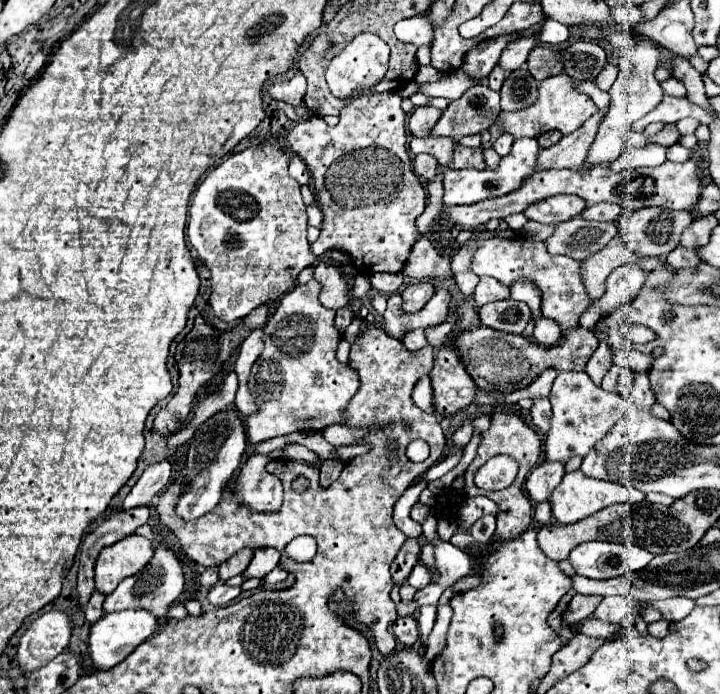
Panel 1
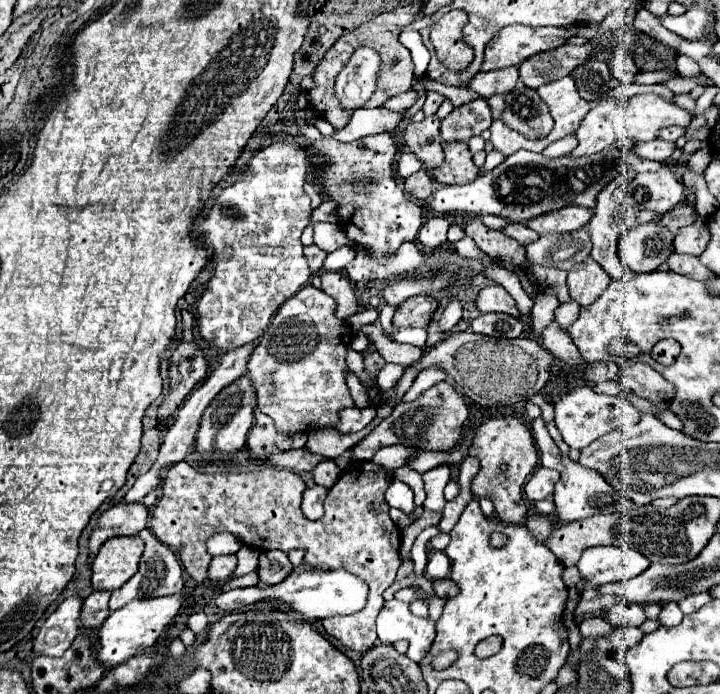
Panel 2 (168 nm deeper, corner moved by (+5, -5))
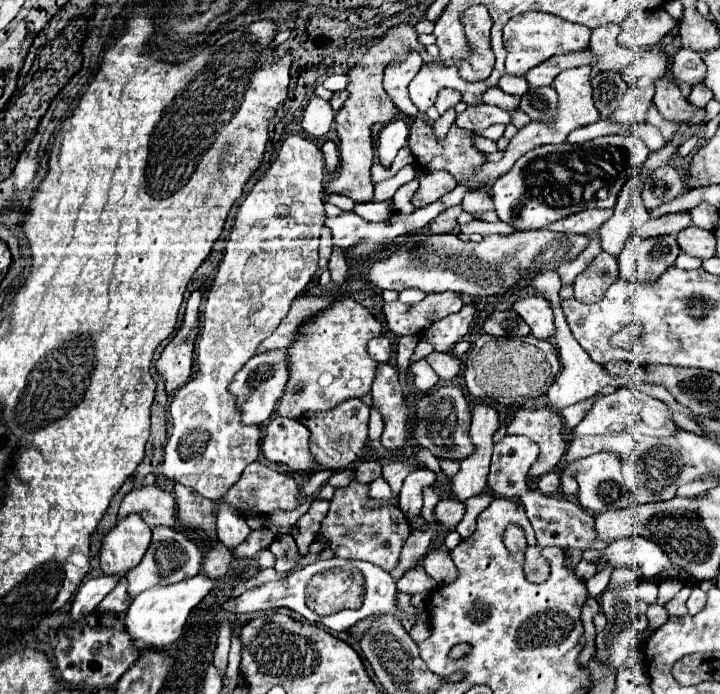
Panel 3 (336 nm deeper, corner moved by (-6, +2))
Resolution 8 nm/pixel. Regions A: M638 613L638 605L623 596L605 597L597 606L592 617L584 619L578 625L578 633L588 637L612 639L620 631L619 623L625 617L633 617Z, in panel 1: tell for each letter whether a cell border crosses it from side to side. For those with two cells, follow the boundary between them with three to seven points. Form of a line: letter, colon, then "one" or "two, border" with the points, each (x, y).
A: two, border (592, 616), (615, 623), (618, 626)

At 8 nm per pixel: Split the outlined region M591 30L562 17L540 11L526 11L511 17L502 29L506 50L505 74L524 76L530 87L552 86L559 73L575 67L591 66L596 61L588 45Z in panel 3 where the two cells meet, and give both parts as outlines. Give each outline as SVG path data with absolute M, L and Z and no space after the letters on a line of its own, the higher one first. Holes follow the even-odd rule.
M526 11L511 17L502 29L502 41L506 50L505 74L525 76L536 65L550 60L554 55L567 55L588 48L591 30L584 25L570 23L562 17L540 11Z
M590 48L567 55L554 55L543 64L536 65L525 74L525 79L530 87L552 86L559 73L575 67L591 66L596 61Z

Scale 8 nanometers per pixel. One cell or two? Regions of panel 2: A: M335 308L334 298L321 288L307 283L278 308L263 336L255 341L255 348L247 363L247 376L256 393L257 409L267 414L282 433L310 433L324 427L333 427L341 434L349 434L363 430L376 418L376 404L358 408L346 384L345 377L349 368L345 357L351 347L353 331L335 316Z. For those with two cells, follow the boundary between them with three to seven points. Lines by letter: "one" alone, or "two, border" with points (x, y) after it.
A: two, border (354, 406), (345, 407), (339, 413), (338, 421), (332, 426)

